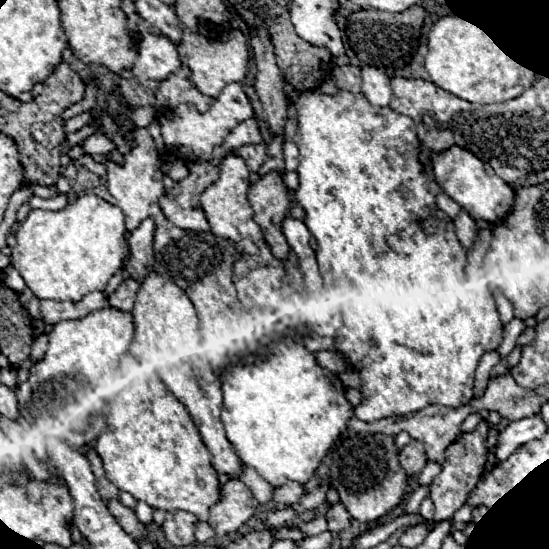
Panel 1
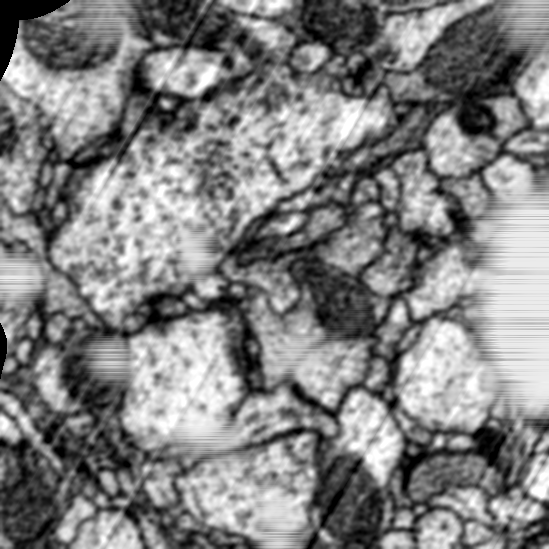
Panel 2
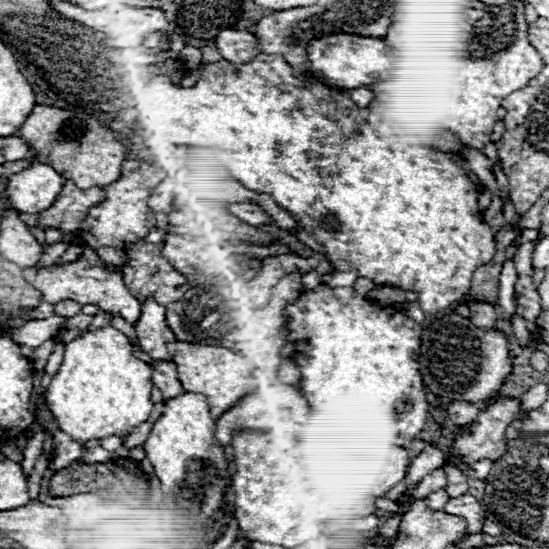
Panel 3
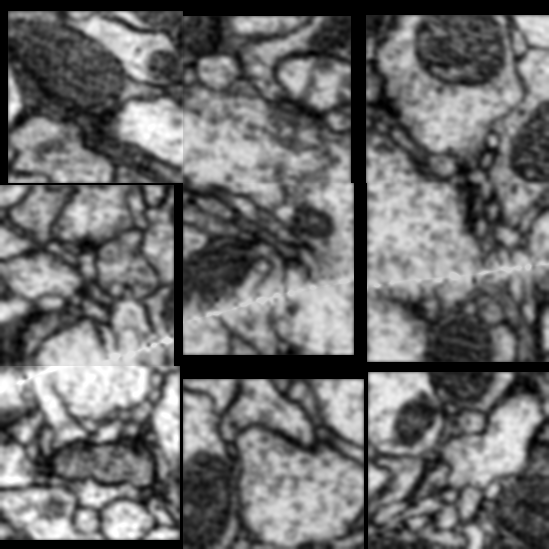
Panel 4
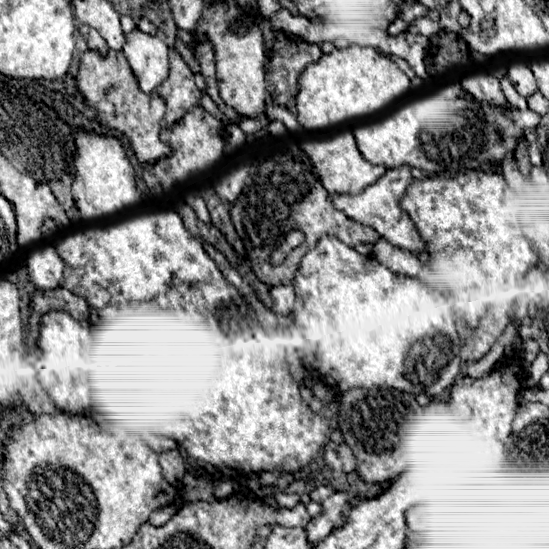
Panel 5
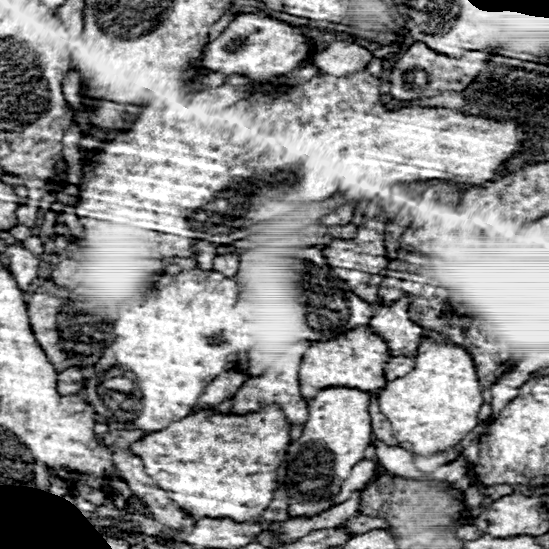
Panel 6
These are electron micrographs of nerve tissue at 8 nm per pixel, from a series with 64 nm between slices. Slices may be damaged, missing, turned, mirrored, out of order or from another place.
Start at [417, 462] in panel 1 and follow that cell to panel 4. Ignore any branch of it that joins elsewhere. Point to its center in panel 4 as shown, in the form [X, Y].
[490, 312]

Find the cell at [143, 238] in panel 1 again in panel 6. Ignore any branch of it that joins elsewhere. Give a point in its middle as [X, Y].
[390, 323]

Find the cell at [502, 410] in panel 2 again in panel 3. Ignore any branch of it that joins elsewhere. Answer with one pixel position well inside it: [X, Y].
[33, 448]

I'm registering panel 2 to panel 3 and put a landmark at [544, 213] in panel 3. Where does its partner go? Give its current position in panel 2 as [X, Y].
[2, 221]

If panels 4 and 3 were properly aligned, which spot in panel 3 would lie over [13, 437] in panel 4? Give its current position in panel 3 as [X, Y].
[9, 458]

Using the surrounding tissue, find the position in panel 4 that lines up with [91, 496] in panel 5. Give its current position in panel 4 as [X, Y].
[453, 78]

